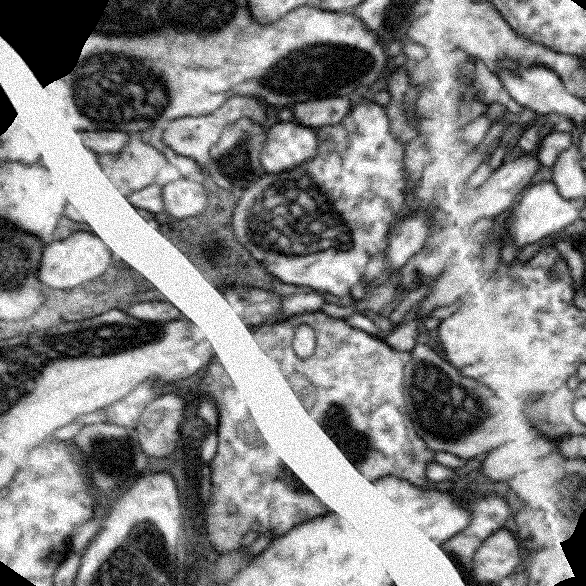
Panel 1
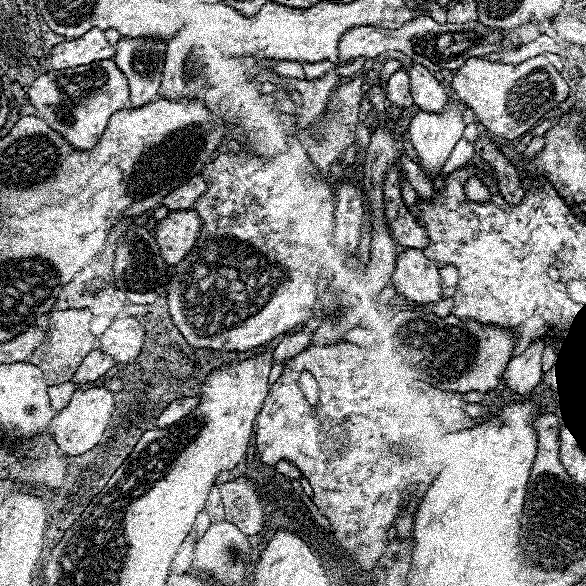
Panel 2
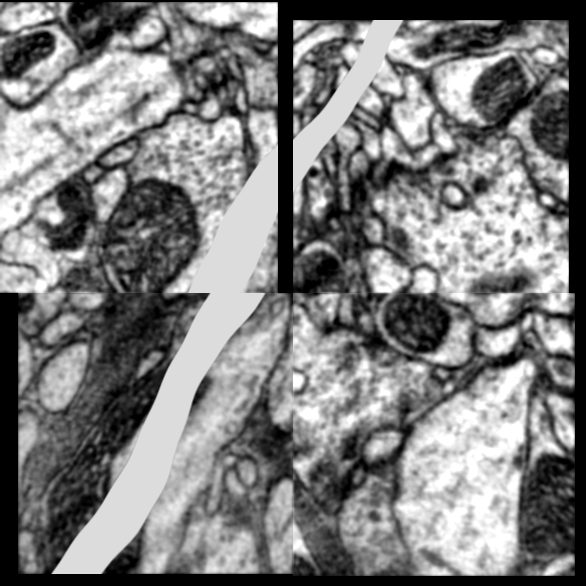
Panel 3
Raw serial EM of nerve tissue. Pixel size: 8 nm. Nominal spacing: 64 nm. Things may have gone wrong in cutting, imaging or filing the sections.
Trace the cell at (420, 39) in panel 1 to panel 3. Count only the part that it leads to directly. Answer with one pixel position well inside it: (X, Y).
(146, 33)

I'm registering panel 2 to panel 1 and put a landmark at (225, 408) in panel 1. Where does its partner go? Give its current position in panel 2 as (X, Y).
(295, 449)

